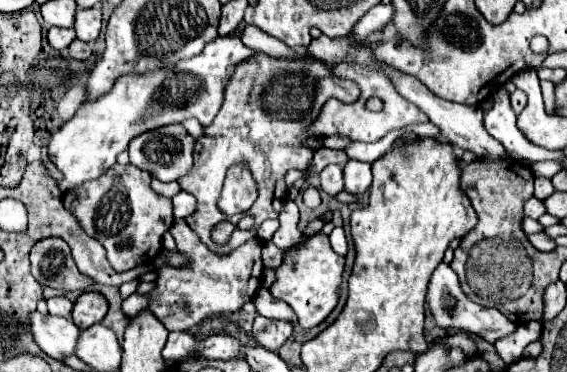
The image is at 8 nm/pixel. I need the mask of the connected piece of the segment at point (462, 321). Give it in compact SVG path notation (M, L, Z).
M441 263L431 277L429 293L427 293L427 307L429 307L429 313L433 313L433 319L439 327L455 329L455 331L469 331L469 333L483 337L489 343L495 343L497 339L507 337L517 329L515 323L511 323L501 311L487 309L487 307L481 307L481 305L469 301L463 295L463 291L459 289L459 279L447 263Z

